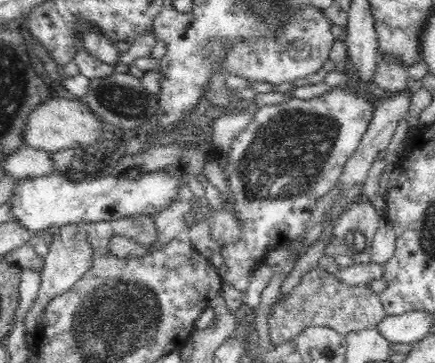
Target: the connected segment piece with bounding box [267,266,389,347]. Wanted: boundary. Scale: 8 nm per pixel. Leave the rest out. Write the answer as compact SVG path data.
M314 266L304 274L301 282L284 302L273 304L267 325L270 342L277 347L293 340L309 326L327 326L340 334L348 335L350 332L377 328L388 315L383 307L381 295L370 291L368 283L348 286L338 281L330 272Z

